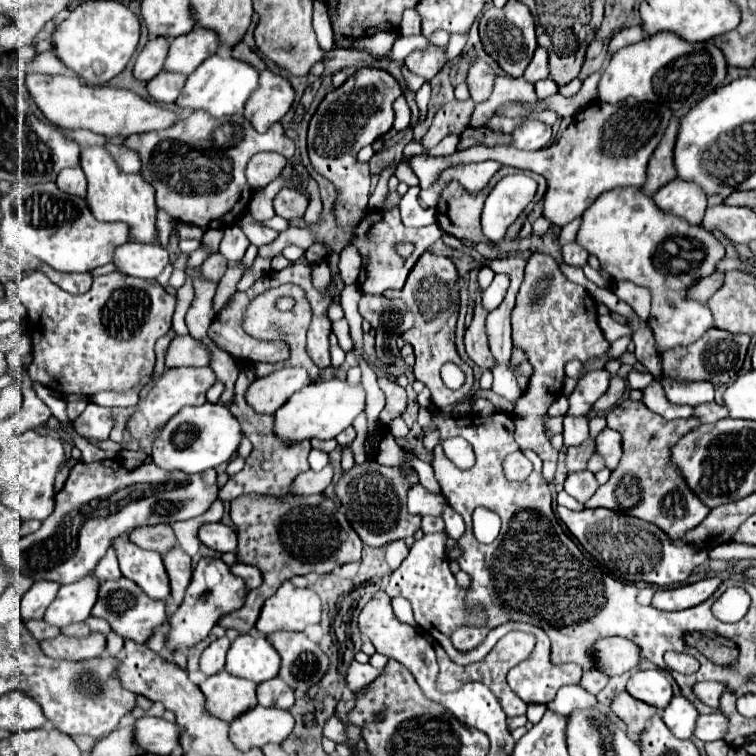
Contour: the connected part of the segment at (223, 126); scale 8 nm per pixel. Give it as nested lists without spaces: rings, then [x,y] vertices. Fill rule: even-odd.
[[[192,111],[186,119],[164,131],[130,135],[124,141],[142,155],[140,173],[156,189],[156,205],[172,219],[198,225],[202,229],[230,227],[246,209],[252,197],[244,169],[248,159],[260,151],[274,151],[290,159],[294,143],[284,135],[282,123],[274,123],[266,133],[258,133],[242,115],[214,119],[206,111]]]

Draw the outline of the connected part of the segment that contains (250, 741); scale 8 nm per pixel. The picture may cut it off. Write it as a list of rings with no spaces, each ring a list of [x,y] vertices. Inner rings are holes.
[[[256,705],[230,723],[230,739],[238,749],[282,743],[294,727],[294,717],[286,709]]]

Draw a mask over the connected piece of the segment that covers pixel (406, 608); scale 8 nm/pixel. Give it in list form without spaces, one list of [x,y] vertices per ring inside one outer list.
[[[394,597],[392,599],[392,609],[394,609],[394,615],[400,621],[416,627],[416,621],[414,621],[414,615],[412,615],[412,607],[410,607],[410,603],[404,597]]]

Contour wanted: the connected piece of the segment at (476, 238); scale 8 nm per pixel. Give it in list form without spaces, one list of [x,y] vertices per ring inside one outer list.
[[[502,167],[490,179],[490,183],[476,193],[470,193],[458,181],[452,181],[442,191],[442,197],[440,197],[438,207],[436,207],[438,225],[442,227],[442,231],[446,231],[458,239],[472,241],[472,243],[486,241],[482,231],[480,231],[480,213],[482,213],[484,201],[486,201],[488,193],[492,191],[492,187],[502,177],[506,177],[508,173],[516,173],[516,169],[514,167]]]

